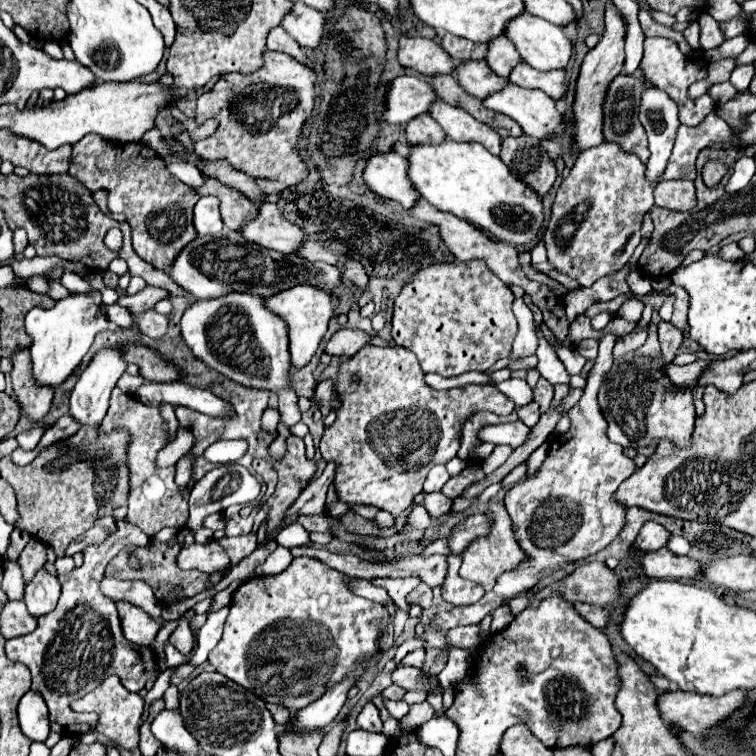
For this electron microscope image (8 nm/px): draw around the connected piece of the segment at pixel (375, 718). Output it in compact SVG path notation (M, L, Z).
M368 701L368 703L364 705L364 709L360 711L356 723L358 723L360 729L366 729L366 731L376 731L376 733L382 731L380 711L378 711L378 707L376 707L372 701Z

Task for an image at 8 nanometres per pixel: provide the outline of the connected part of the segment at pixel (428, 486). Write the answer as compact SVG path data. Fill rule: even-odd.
M444 465L432 467L430 473L428 473L428 477L426 477L426 481L424 481L424 491L426 491L426 493L436 493L436 491L440 491L440 487L446 483L446 479L448 479L448 475L446 475Z

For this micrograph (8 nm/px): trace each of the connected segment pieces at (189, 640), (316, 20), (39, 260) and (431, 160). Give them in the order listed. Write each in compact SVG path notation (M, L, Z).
M184 617L180 619L180 625L176 627L176 631L170 635L170 643L172 643L182 655L186 655L186 653L192 649L194 635L192 635L192 631L190 631L190 627L188 627L188 621L186 621Z
M294 3L280 23L302 47L318 47L324 37L324 15L304 3Z
M32 257L32 259L22 259L22 261L8 261L8 265L14 269L14 273L18 273L20 277L34 277L34 275L48 275L48 271L54 269L64 269L64 271L72 271L76 275L84 275L86 267L74 261L66 261L60 257Z
M446 137L436 145L422 143L410 145L408 149L408 177L420 197L430 205L452 213L514 247L524 247L540 237L544 227L540 197L518 181L500 157L488 153L480 143L462 143Z

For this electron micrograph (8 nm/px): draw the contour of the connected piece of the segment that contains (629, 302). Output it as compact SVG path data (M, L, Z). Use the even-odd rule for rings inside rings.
M630 297L630 299L626 299L626 301L620 305L620 309L616 311L616 315L618 315L620 319L626 319L626 321L630 321L630 323L636 323L636 321L640 319L640 315L642 315L642 309L644 309L644 303L638 301L638 299L634 299L634 297Z

